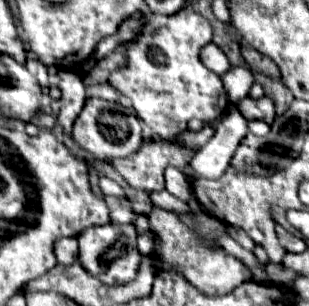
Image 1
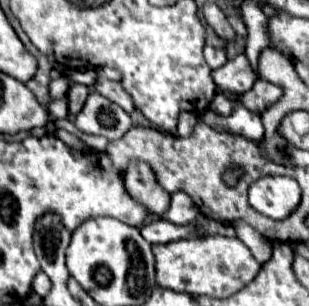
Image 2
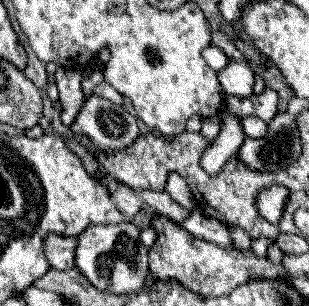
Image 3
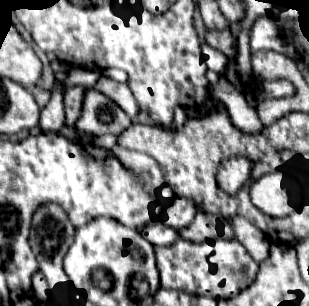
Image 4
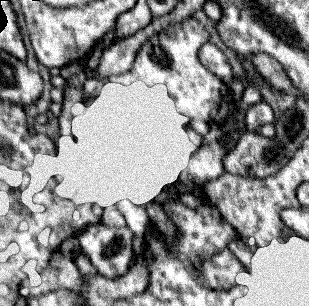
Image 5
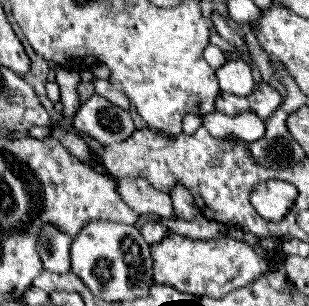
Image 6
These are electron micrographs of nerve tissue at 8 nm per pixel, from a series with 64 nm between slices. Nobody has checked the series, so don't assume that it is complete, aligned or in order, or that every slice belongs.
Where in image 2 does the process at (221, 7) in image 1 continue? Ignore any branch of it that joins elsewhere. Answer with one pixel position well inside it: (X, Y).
(258, 23)

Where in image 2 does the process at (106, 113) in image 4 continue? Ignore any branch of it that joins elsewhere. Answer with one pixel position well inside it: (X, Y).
(100, 117)

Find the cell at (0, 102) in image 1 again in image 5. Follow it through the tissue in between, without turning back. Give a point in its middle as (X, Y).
(6, 78)

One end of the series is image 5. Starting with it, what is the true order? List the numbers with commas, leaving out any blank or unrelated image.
5, 1, 3, 6, 2, 4

